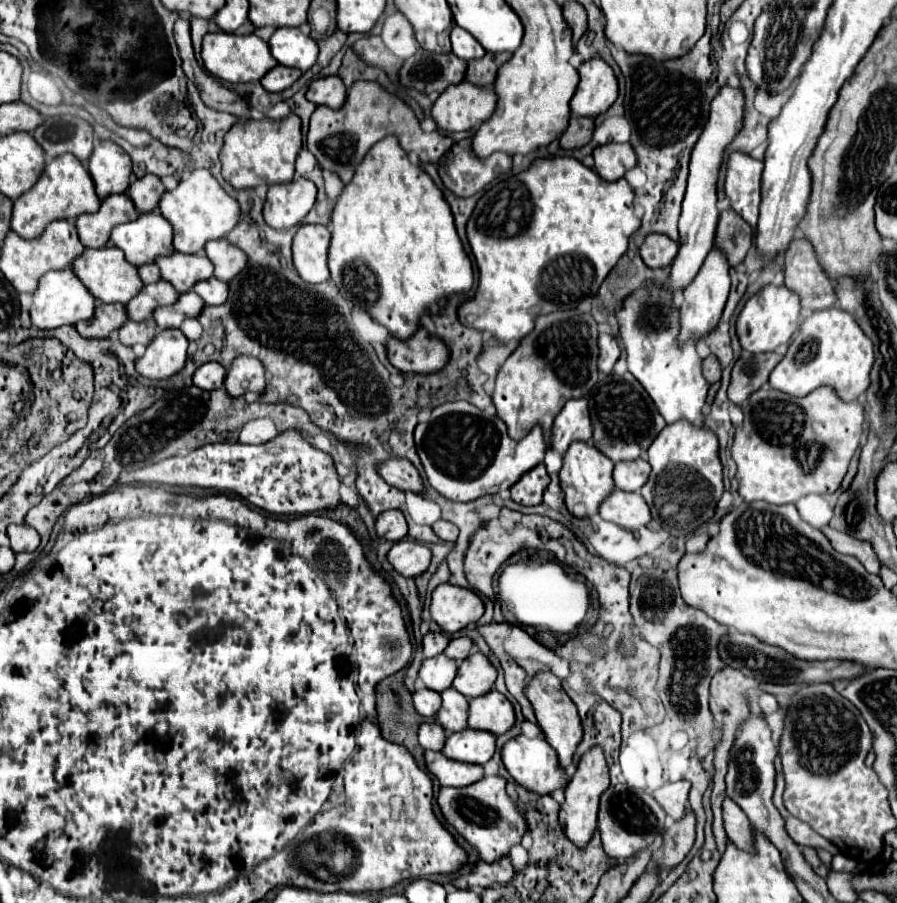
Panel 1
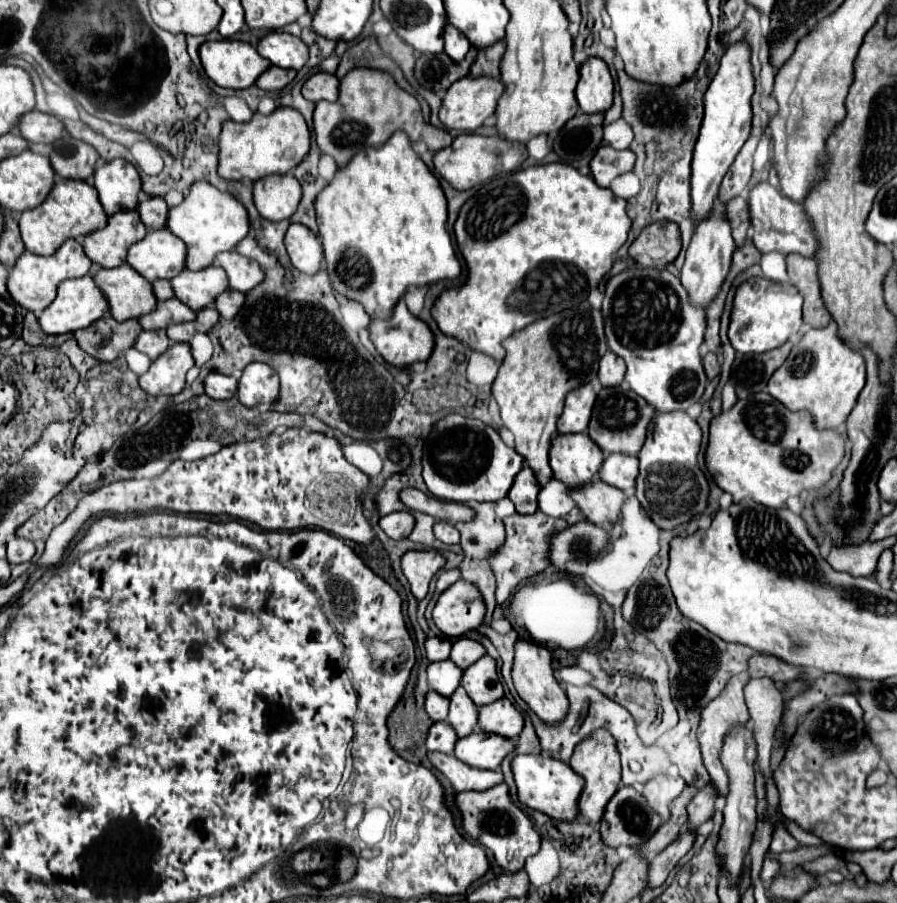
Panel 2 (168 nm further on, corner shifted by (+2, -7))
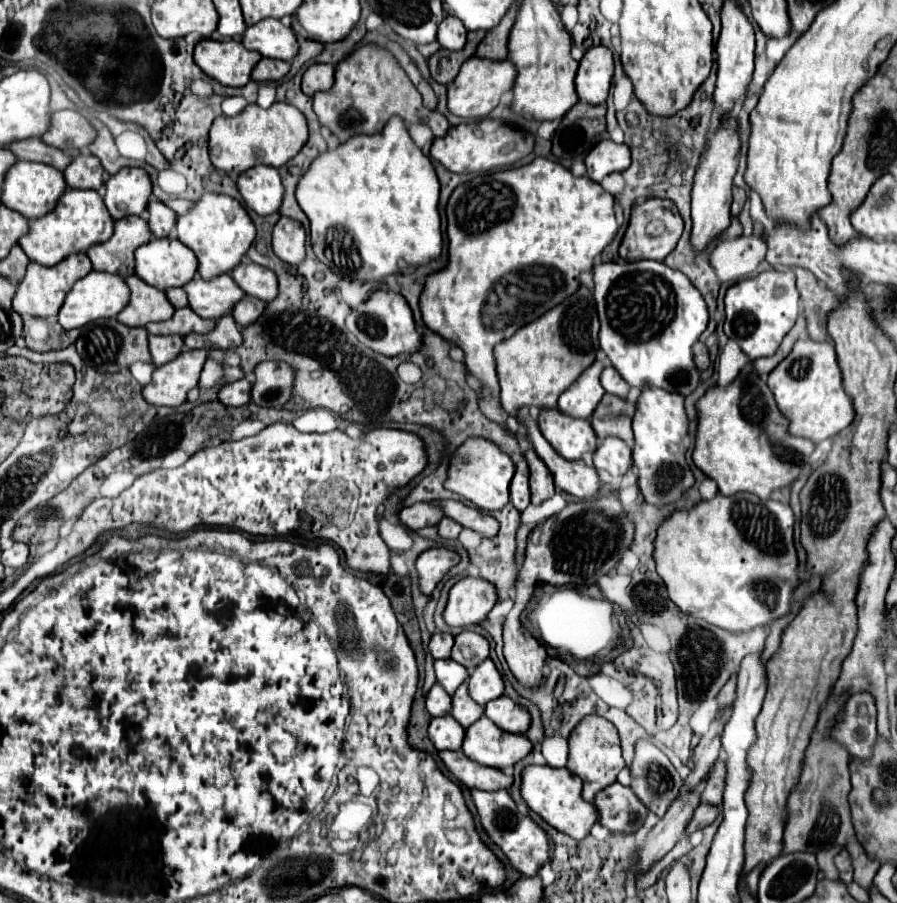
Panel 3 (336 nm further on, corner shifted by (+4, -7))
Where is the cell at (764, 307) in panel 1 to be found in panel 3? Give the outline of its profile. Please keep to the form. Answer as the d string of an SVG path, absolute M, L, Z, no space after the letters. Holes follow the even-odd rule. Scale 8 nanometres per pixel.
M792 270L760 272L754 278L746 278L730 286L724 296L724 304L726 336L736 340L750 360L772 356L800 314L800 294L796 290L796 276Z

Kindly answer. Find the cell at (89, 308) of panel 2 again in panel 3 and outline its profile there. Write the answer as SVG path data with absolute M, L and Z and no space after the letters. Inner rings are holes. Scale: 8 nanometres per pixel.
M92 270L86 278L78 280L74 284L74 288L70 290L70 294L66 296L64 306L60 308L60 314L58 314L58 324L64 330L82 328L88 322L94 322L98 318L118 316L128 302L130 302L130 288L126 286L126 278L122 278L118 274L108 274L108 272Z

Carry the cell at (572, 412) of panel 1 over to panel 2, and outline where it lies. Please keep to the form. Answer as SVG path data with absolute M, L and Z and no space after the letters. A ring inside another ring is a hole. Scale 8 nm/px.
M590 384L580 386L578 390L572 390L566 396L564 412L558 418L558 434L582 434L582 432L586 432L594 400L596 400L596 394L594 394Z

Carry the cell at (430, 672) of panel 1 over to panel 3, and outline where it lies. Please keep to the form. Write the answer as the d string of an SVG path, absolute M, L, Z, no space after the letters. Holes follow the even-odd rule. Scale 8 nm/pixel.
M448 658L448 660L436 660L434 670L436 670L438 682L444 686L444 690L448 694L454 694L456 688L468 678L468 670L462 664L454 662L452 658Z

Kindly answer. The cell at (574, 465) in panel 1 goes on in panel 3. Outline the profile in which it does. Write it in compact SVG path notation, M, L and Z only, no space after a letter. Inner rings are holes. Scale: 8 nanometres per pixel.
M558 408L540 410L538 426L554 450L568 460L580 460L582 454L594 454L598 448L598 438L586 418L570 418Z

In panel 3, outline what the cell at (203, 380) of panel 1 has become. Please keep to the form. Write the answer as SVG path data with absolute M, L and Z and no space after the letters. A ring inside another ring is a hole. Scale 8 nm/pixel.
M236 380L232 384L224 384L218 390L218 400L226 406L244 406L246 402L250 402L250 382Z

